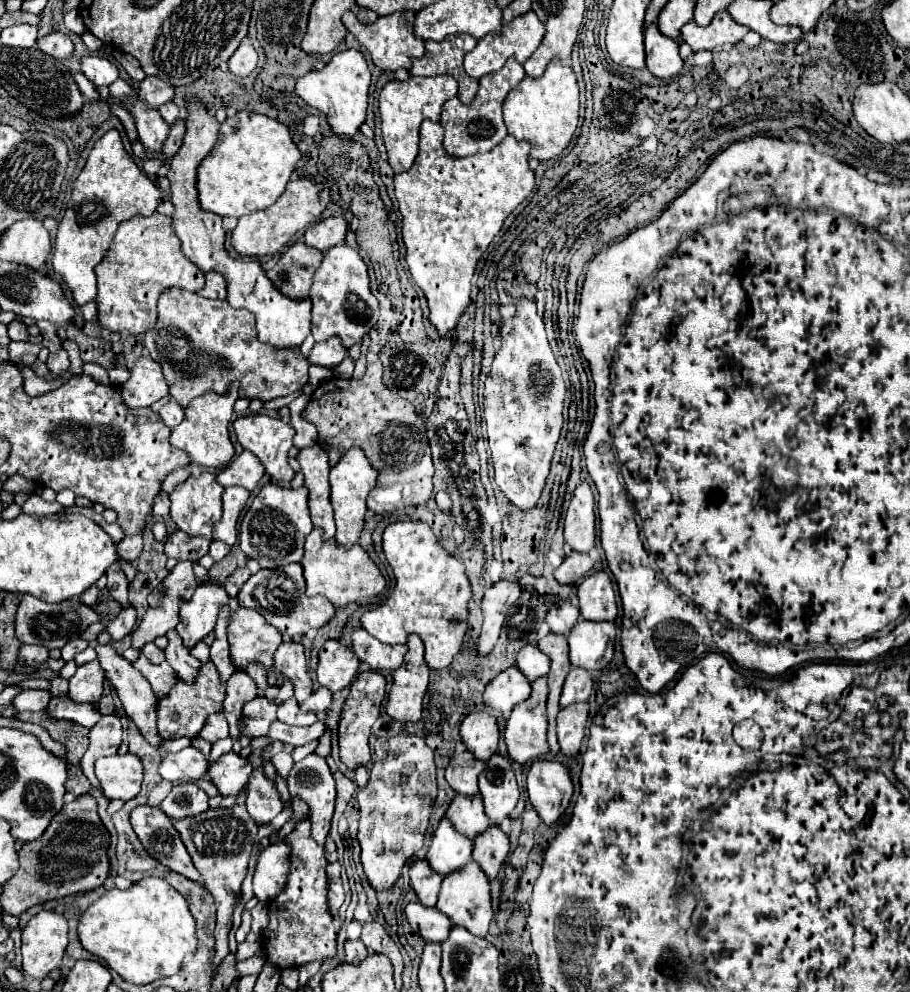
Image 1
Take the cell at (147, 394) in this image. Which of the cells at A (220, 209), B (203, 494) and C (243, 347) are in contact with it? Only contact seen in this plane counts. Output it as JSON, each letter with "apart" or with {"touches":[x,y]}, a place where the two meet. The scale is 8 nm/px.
{"A":"apart","B":"apart","C":{"touches":[160,369]}}

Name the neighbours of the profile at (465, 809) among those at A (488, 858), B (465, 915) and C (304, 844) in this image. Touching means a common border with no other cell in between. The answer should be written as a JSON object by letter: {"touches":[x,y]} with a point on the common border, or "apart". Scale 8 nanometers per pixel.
{"A":{"touches":[482,832]},"B":"apart","C":"apart"}

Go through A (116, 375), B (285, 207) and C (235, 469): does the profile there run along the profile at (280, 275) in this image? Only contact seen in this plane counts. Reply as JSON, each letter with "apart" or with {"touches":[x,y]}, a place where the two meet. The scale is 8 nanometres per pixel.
{"A":"apart","B":{"touches":[287,245]},"C":"apart"}

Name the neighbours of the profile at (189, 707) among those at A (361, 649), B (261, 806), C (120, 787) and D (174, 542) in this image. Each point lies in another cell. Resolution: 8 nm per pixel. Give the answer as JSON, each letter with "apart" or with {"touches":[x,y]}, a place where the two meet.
{"A":"apart","B":"apart","C":"apart","D":"apart"}

